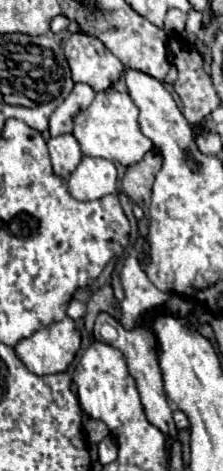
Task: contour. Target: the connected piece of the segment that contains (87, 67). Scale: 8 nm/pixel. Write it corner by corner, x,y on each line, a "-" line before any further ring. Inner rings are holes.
75,32
65,42
65,56
73,74
73,82
85,82
95,92
111,88
123,74
123,64
111,50
95,36

